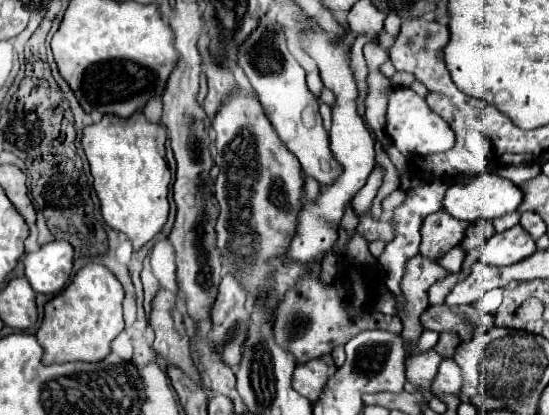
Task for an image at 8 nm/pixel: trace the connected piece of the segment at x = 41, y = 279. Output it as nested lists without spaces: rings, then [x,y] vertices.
[[[65,240],[43,244],[25,258],[25,276],[39,294],[57,294],[65,288],[73,268],[73,248]]]

